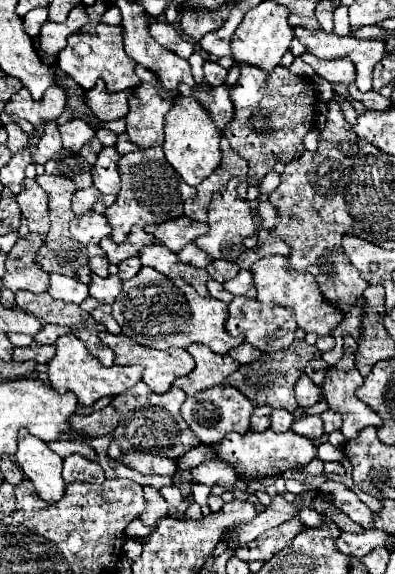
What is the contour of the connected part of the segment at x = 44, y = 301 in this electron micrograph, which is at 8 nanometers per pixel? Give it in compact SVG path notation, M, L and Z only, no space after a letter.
M18 291L16 293L16 307L38 317L42 323L58 323L70 327L70 331L88 345L90 353L102 363L102 365L114 365L114 353L100 341L98 333L106 331L100 323L96 323L90 313L82 311L80 305L64 303L48 293L30 293L30 291Z

